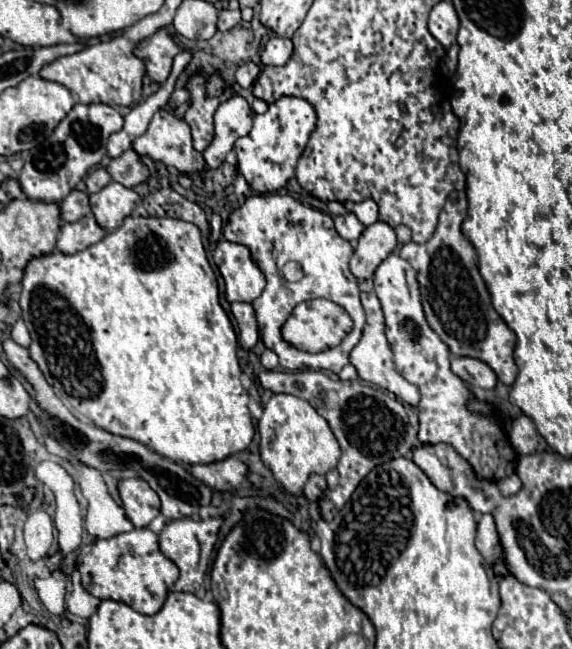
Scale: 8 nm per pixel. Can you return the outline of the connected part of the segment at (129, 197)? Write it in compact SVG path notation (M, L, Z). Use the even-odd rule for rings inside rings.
M109 183L99 193L91 195L91 211L103 229L113 231L135 211L139 201L141 197L133 189L127 189L121 183Z

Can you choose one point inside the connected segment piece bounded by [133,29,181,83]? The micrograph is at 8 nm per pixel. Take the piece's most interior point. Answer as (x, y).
(157, 51)

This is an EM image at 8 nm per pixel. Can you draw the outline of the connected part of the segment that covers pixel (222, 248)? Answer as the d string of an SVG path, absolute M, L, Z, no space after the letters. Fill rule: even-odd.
M221 239L213 251L213 261L219 267L225 289L227 289L227 301L255 301L263 287L263 271L257 267L251 251L243 247L241 243L231 243L227 239Z

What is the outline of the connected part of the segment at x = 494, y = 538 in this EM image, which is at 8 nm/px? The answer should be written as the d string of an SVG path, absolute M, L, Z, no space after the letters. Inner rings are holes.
M489 513L479 517L477 525L477 541L475 541L479 553L485 557L487 563L495 563L497 557L501 557L501 545L499 545L499 535L495 529L495 521Z

